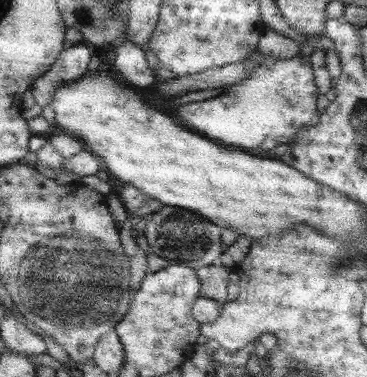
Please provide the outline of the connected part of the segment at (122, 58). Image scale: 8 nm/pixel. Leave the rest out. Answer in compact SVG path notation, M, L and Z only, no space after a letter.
M132 42L127 46L115 48L116 56L112 72L121 78L126 84L143 89L154 81L153 70L147 63L144 51Z

